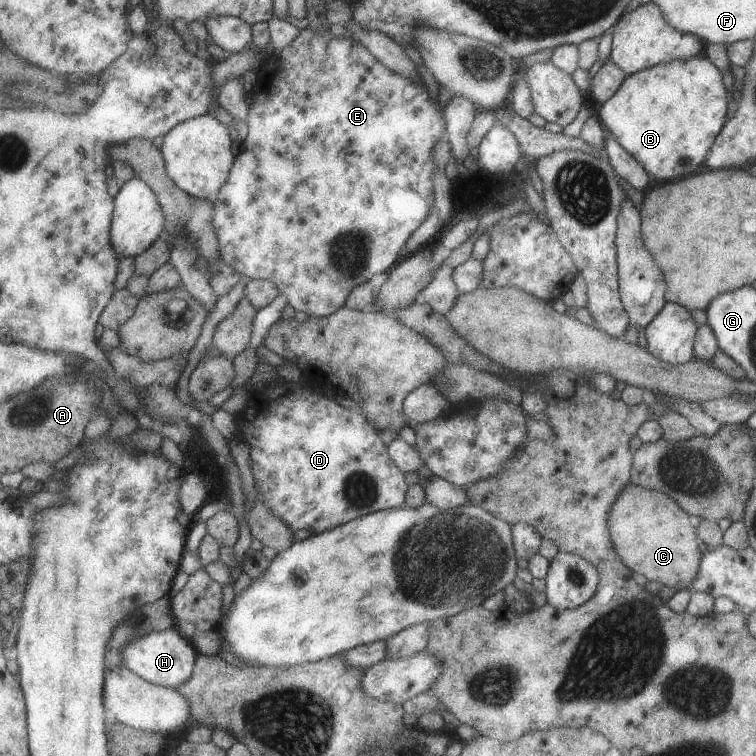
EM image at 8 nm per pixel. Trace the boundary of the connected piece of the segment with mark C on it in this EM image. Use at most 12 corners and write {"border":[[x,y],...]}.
{"border":[[630,483],[611,504],[613,549],[630,572],[689,588],[695,520]]}

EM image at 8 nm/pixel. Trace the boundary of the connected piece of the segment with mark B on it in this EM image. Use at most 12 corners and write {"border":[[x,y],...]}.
{"border":[[707,57],[627,75],[597,116],[649,176],[687,176],[727,120]]}

